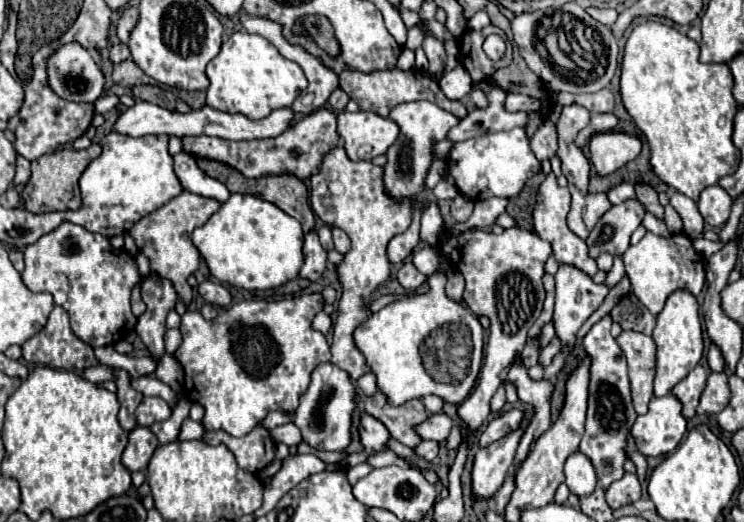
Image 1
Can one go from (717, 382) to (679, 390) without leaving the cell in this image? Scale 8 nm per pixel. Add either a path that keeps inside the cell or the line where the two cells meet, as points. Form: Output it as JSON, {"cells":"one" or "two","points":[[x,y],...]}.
{"cells":"two","points":[[696,415],[696,409],[697,406],[699,406],[702,391],[705,389],[709,372]]}

